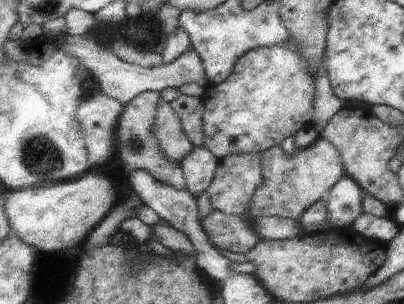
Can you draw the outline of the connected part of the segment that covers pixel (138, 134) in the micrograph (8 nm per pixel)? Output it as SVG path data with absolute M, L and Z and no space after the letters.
M150 91L135 96L123 106L123 114L120 115L116 131L117 154L123 168L122 179L127 179L128 174L131 177L136 171L144 170L165 185L186 189L186 174L182 166L161 151L159 140L155 135L154 124L160 102L162 102L161 93Z

